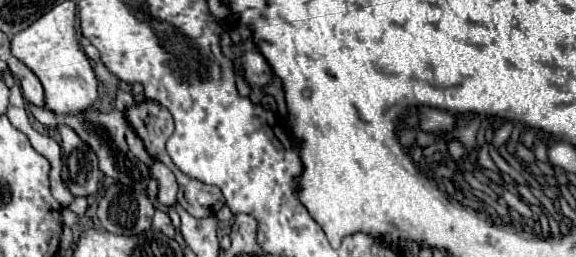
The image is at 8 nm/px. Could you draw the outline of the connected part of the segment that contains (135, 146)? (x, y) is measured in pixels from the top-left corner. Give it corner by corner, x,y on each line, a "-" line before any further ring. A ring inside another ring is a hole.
128,127
128,131
126,131
126,141
128,141
128,147
130,147
130,151
140,159
140,161
146,161
146,165
150,165
152,167
152,163
154,163
154,159
146,153
146,149
144,149
144,143
138,139
138,135

